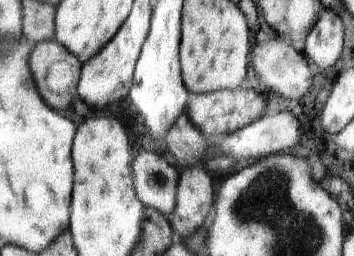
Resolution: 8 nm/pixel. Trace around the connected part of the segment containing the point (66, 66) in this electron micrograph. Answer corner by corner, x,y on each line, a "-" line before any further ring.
57,40
43,41
43,43
34,45
32,59
29,59
29,63
32,64
32,73
41,96
56,111
68,112
74,105
81,105
79,87
81,86
81,71
85,69
85,63
82,63
77,55
73,55

